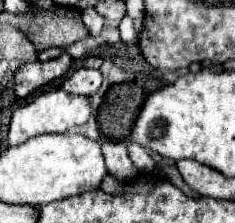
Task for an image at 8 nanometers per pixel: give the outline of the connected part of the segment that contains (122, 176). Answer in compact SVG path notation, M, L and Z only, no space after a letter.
M104 140L102 152L104 152L110 176L114 176L118 182L128 182L128 180L134 180L138 176L138 170L134 168L134 164L128 158L124 142Z

